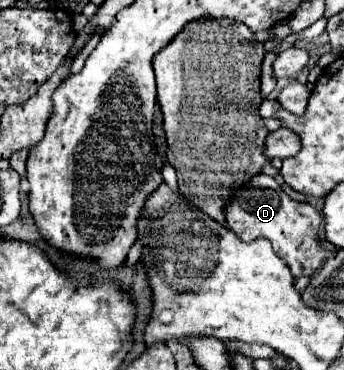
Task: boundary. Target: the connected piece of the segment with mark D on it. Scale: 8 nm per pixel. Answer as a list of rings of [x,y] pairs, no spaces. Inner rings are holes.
[[[258,175],[244,183],[226,207],[226,221],[230,229],[246,243],[258,237],[268,239],[276,255],[286,261],[294,277],[312,277],[326,261],[326,247],[322,247],[322,241],[318,239],[322,213],[310,203],[290,199],[274,177]]]

